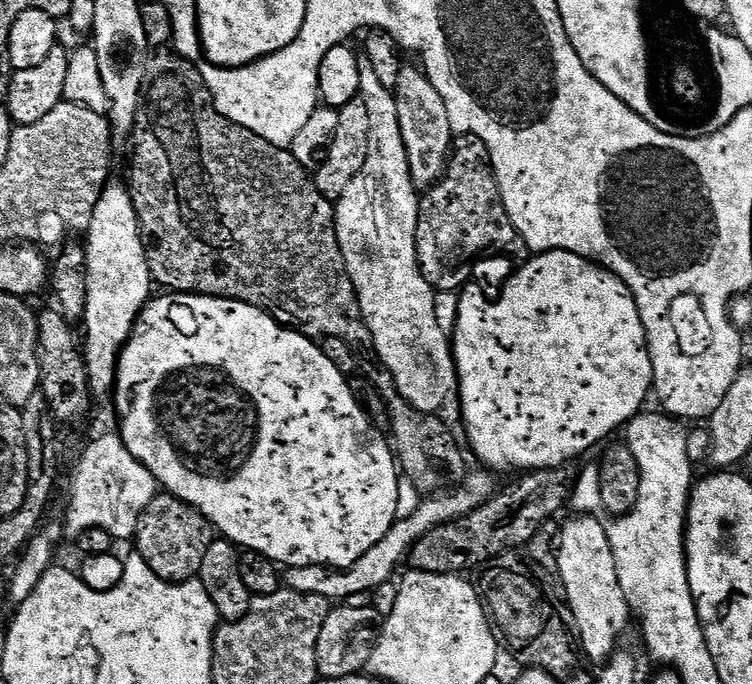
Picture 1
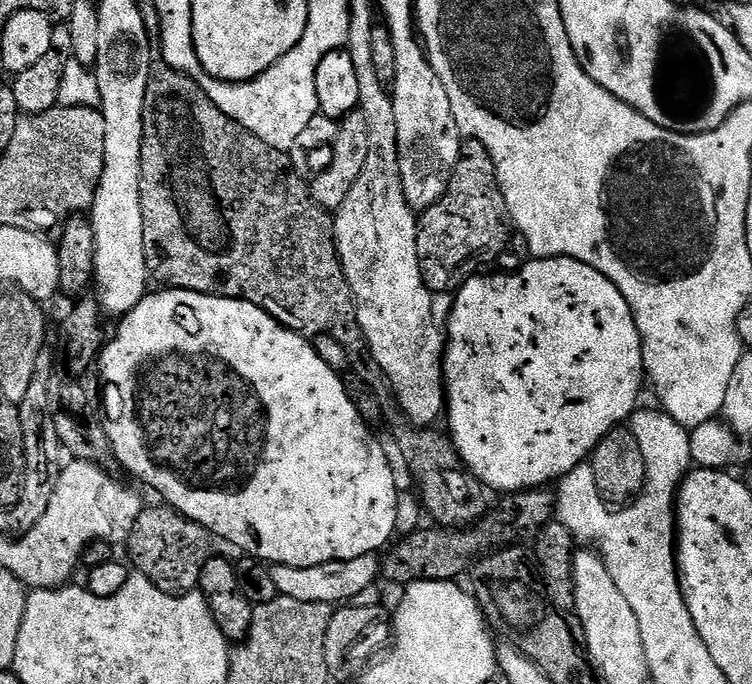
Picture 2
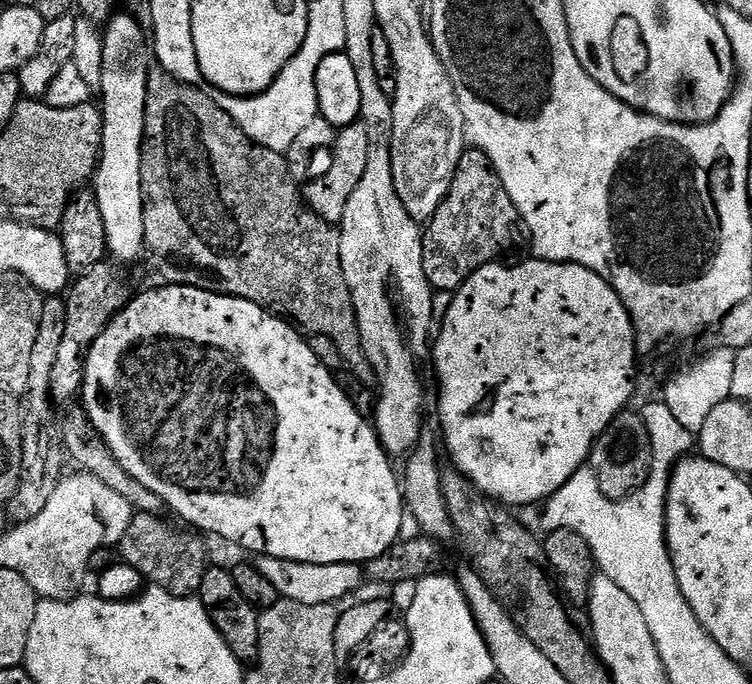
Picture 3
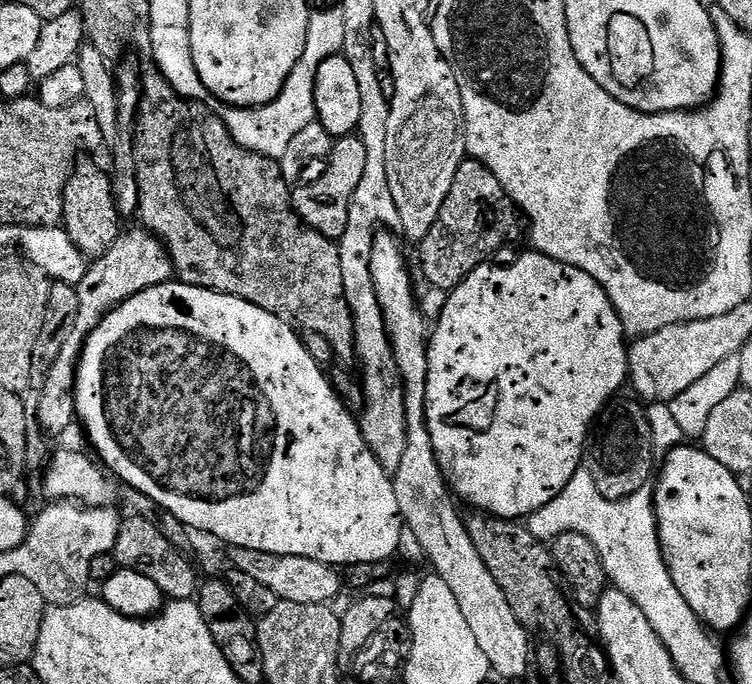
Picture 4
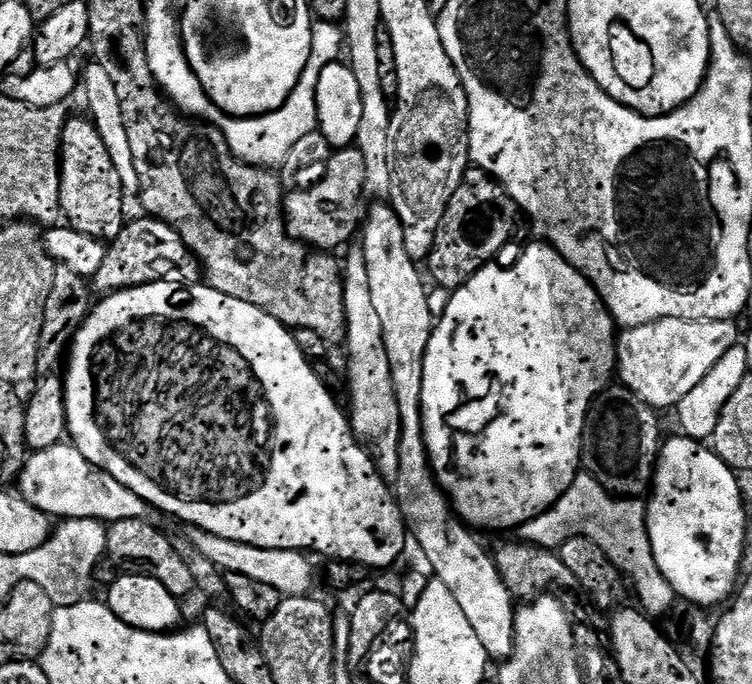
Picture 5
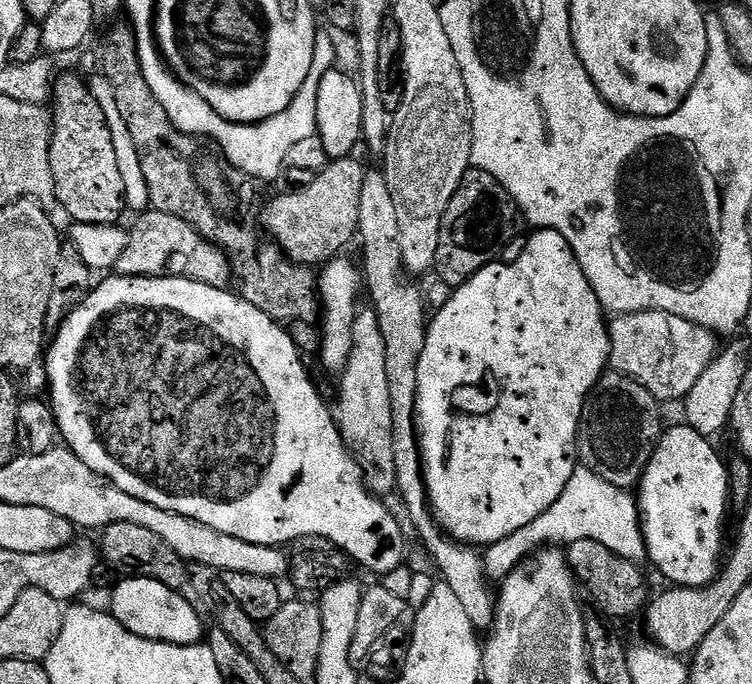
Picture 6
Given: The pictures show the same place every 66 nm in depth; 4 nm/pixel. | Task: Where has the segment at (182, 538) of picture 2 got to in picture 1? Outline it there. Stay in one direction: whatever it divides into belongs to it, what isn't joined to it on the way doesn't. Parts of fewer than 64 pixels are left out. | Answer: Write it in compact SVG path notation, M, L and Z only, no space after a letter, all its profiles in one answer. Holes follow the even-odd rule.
M157 494L140 515L134 537L135 551L150 566L150 570L170 584L183 584L199 577L202 558L212 545L214 529L196 508L183 504L177 496Z

